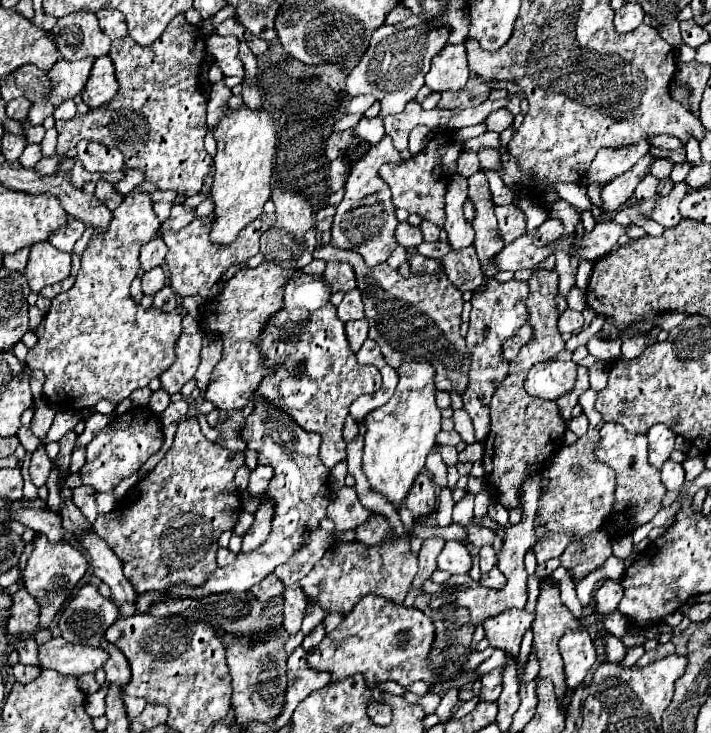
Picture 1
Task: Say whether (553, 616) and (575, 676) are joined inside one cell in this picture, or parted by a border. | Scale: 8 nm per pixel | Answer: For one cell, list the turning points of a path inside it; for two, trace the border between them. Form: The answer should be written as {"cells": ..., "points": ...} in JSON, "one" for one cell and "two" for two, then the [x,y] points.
{"cells":"two","points":[[568,689],[565,680],[564,662],[559,650],[559,642],[562,640],[562,637],[566,635],[567,632],[582,632],[586,629]]}

